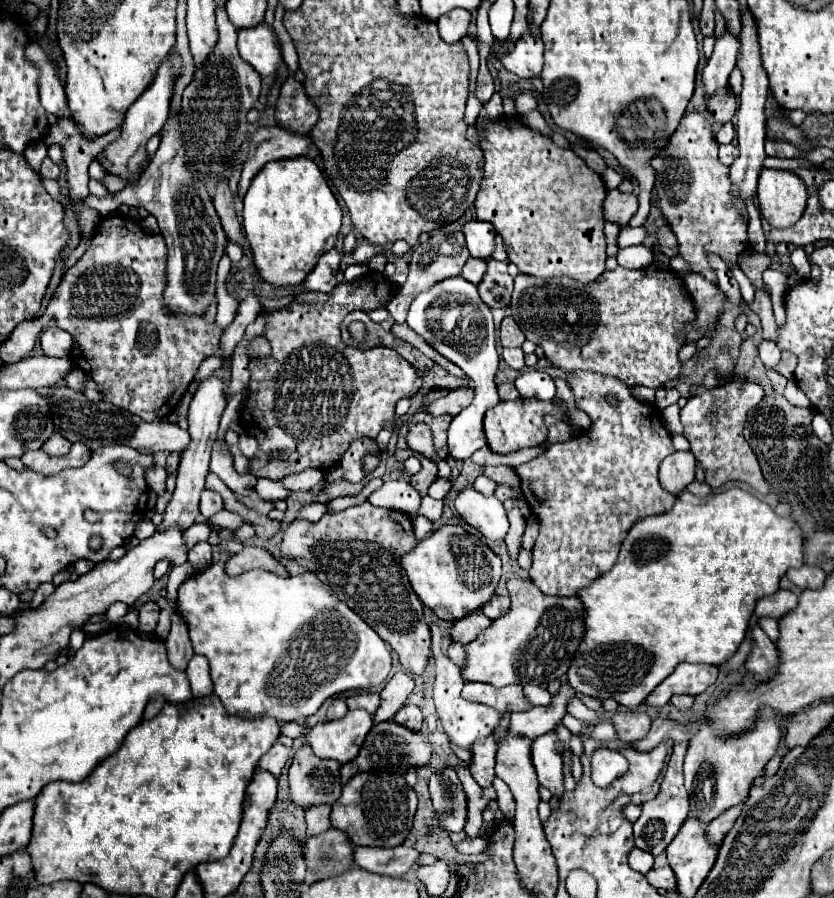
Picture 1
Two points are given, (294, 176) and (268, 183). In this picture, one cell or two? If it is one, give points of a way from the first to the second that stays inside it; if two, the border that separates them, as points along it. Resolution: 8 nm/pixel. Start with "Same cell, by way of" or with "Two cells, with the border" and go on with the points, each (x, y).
Same cell, by way of (281, 180)

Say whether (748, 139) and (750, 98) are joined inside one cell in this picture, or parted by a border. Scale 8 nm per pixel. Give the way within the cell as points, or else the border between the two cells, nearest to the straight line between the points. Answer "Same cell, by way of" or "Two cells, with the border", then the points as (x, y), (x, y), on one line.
Same cell, by way of (749, 138)

